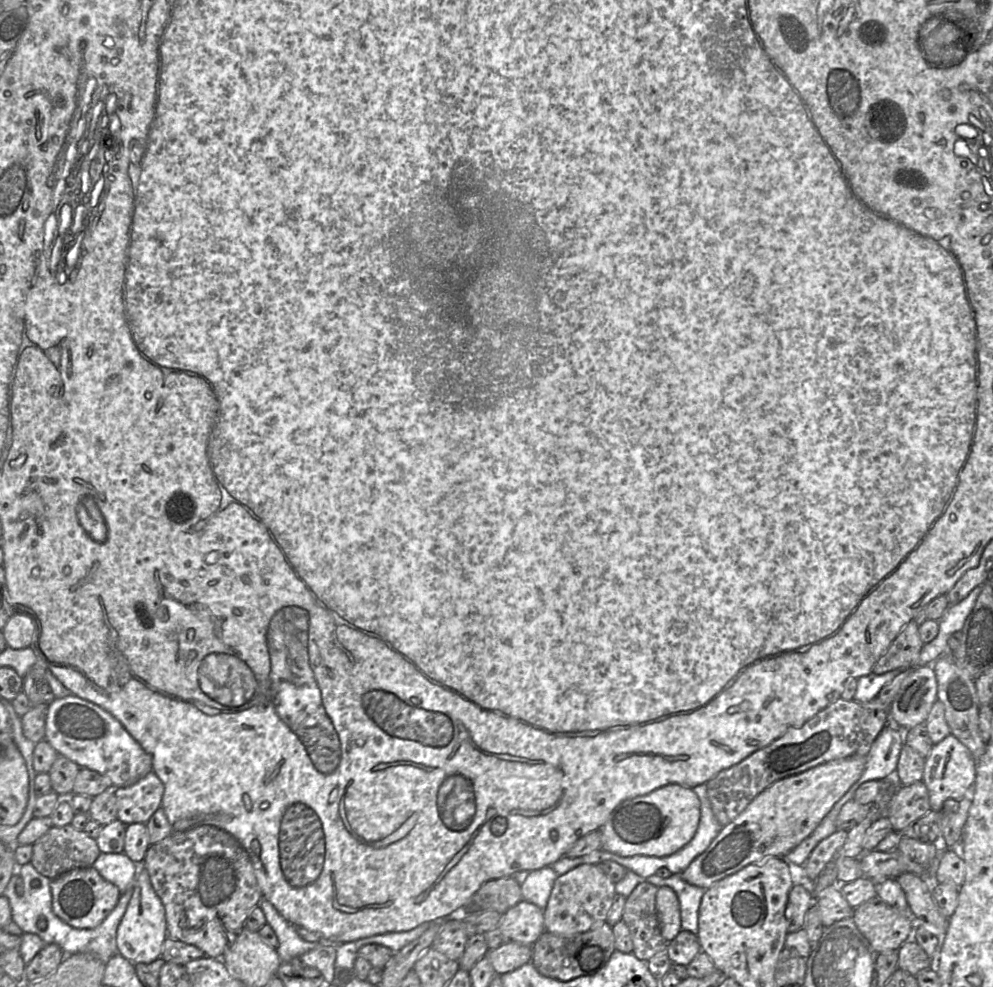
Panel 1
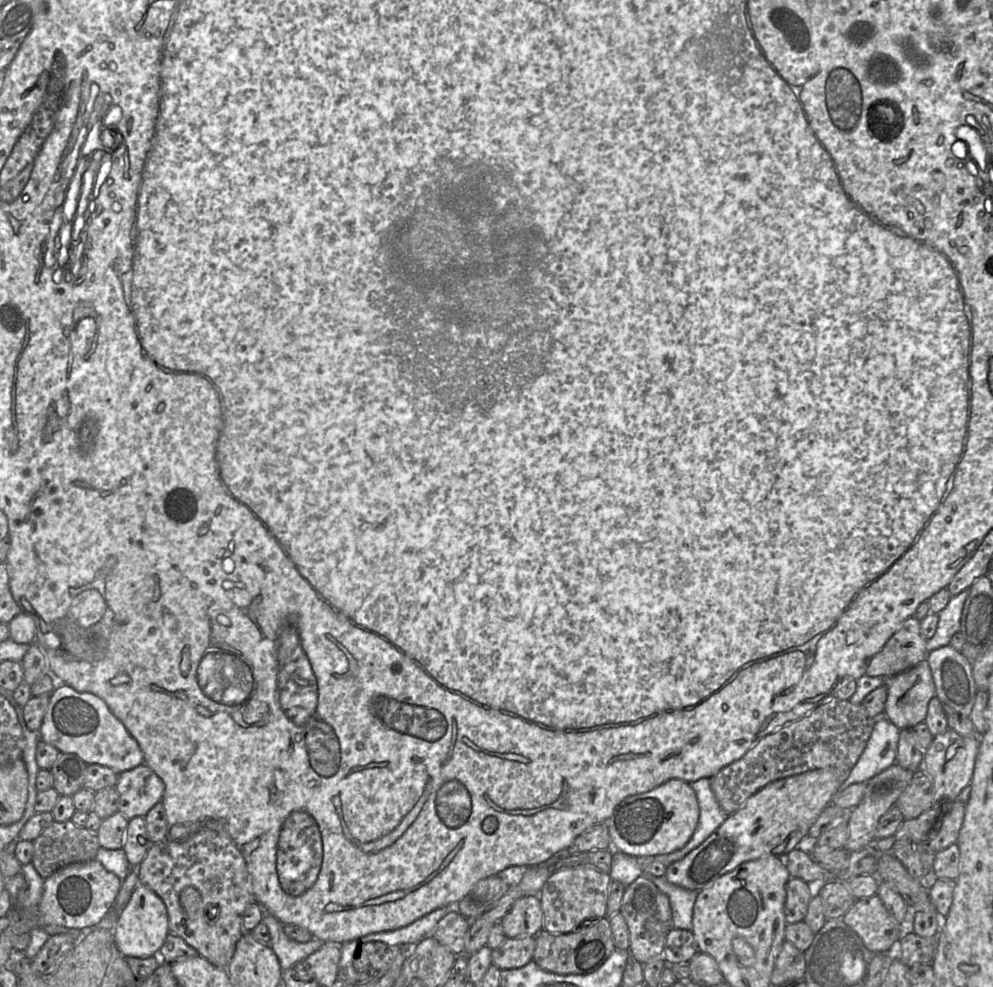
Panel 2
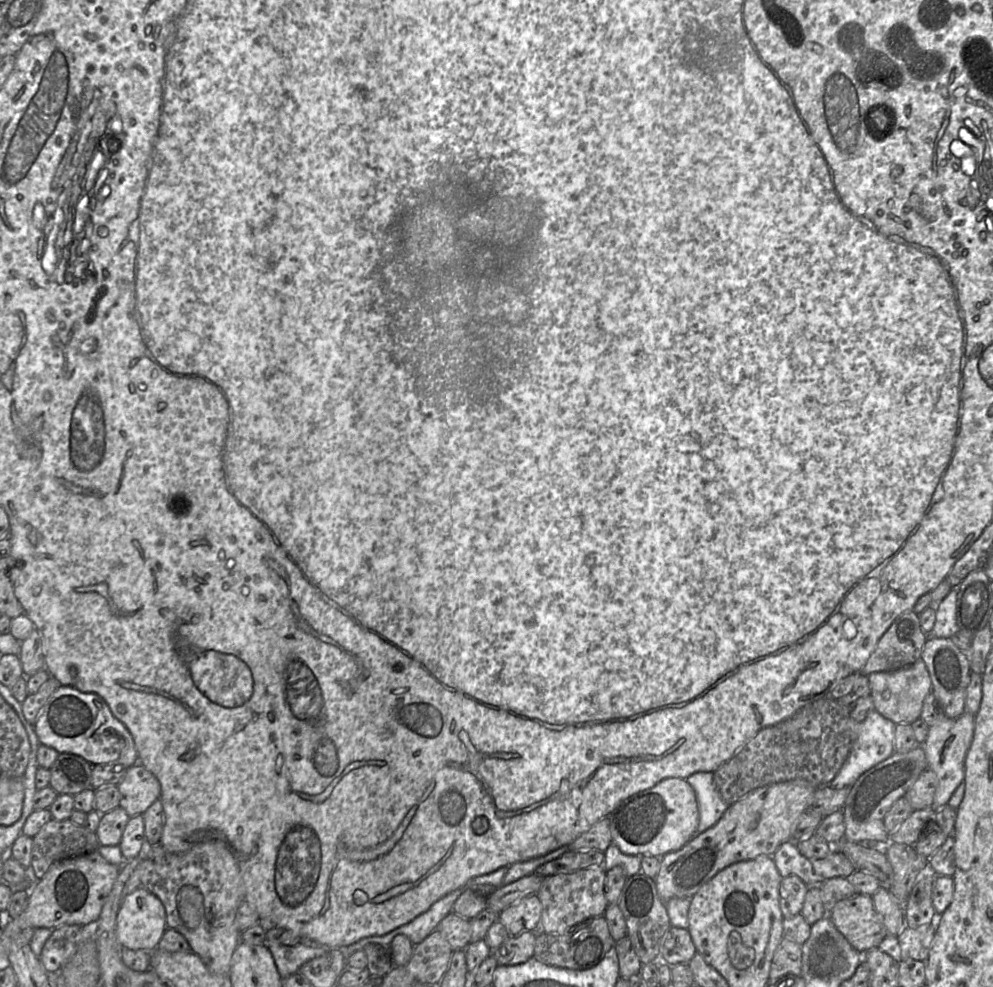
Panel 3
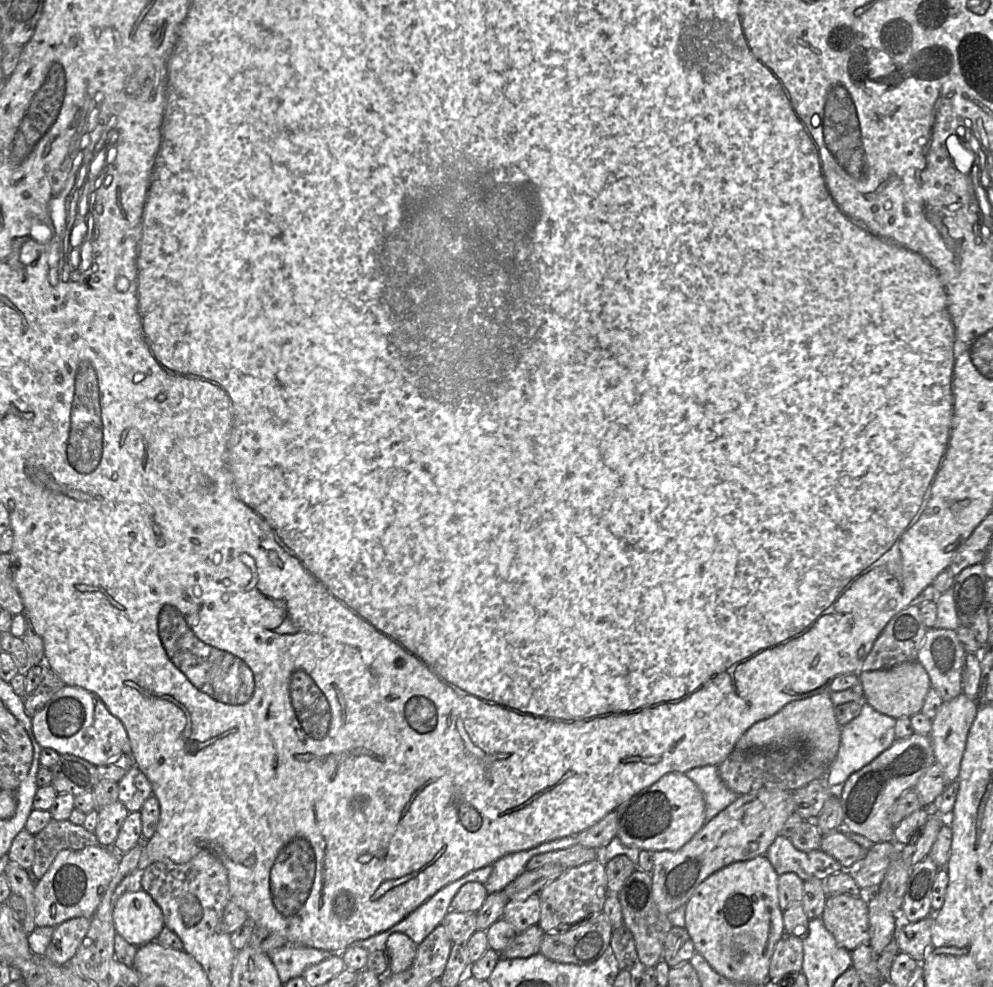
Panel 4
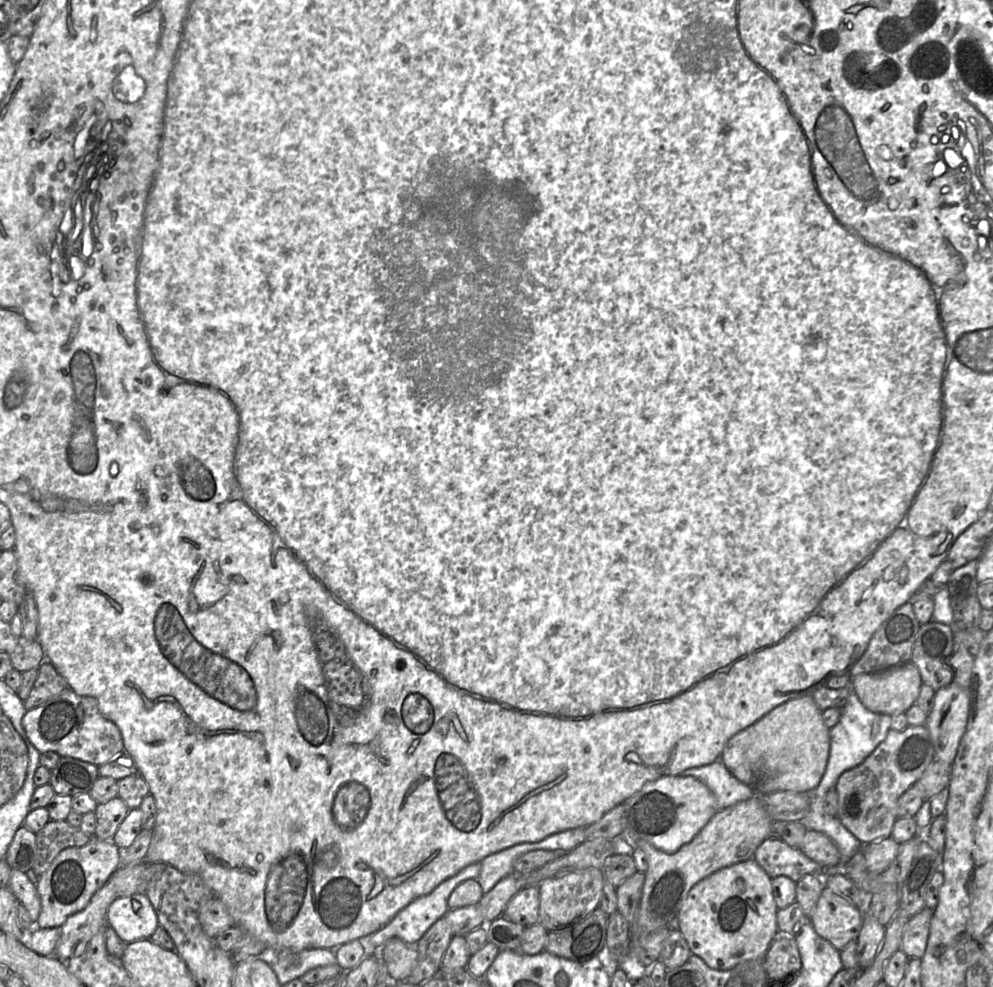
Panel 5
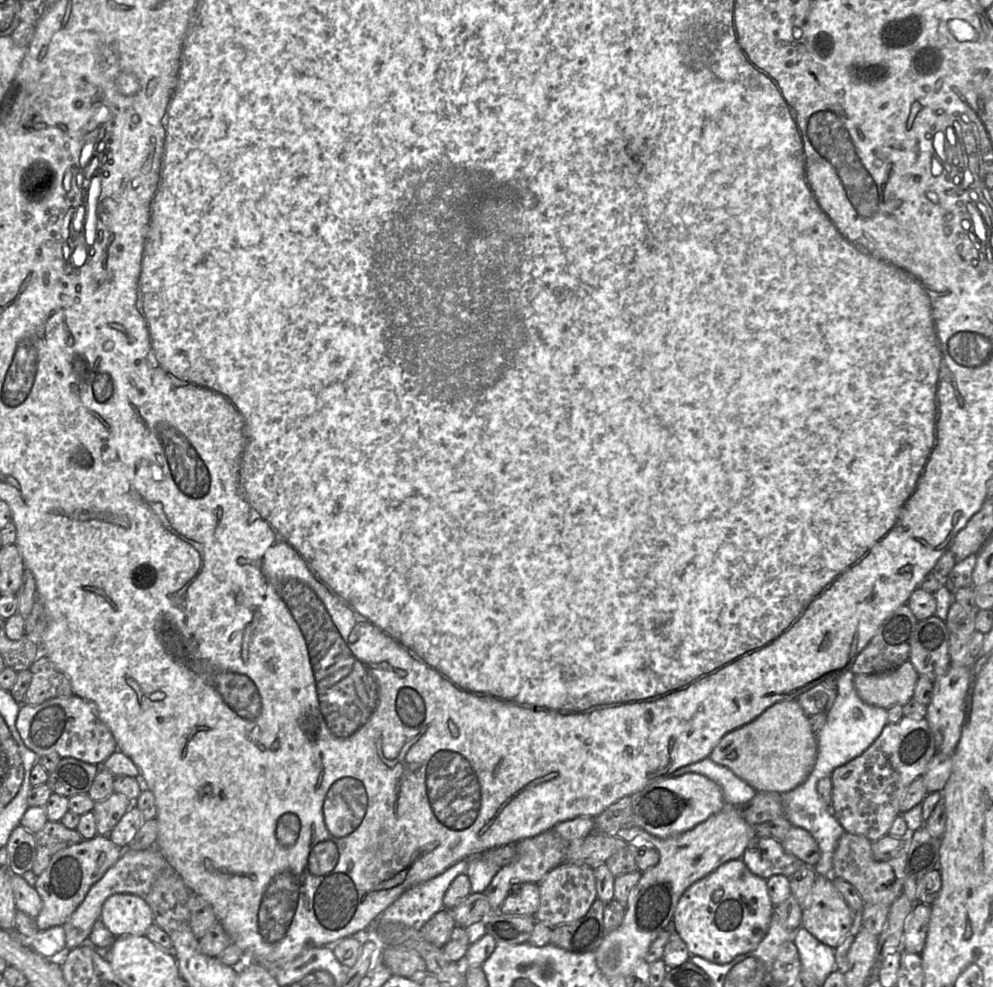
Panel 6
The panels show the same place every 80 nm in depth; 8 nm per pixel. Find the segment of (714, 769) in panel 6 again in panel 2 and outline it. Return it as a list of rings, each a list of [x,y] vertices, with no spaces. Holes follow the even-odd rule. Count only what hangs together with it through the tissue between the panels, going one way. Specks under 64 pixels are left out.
[[[701,778],[689,784],[694,790],[699,804],[699,821],[694,833],[692,834],[689,841],[681,849],[676,850],[672,853],[664,854],[664,855],[648,856],[648,857],[636,857],[641,868],[643,869],[643,872],[644,872],[644,869],[646,869],[646,866],[653,861],[661,862],[663,865],[668,867],[670,864],[678,860],[681,860],[690,851],[692,851],[693,849],[698,847],[702,842],[704,842],[724,822],[724,820],[728,816],[720,807],[711,789],[710,778]]]

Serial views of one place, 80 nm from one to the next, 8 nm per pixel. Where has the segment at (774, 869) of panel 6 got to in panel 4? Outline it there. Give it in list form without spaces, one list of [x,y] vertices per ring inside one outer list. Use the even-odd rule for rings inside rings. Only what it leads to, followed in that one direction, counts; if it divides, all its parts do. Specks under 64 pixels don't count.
[[[777,836],[769,846],[765,857],[780,876],[795,873],[803,881],[818,879],[824,881],[828,876],[840,872],[841,864],[821,850],[797,850],[789,838]]]

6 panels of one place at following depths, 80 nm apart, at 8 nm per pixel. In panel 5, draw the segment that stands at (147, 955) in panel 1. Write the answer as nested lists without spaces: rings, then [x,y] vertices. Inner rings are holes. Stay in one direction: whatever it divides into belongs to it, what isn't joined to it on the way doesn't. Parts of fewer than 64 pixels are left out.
[[[144,893],[115,899],[107,910],[106,924],[126,943],[150,939],[159,926],[153,905]]]

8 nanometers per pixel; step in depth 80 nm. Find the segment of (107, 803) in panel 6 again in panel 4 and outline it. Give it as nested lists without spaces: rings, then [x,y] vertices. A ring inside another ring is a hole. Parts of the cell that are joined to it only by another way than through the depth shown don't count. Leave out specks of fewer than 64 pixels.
[[[119,800],[98,810],[98,823],[94,831],[101,846],[112,847],[120,827],[130,813]]]

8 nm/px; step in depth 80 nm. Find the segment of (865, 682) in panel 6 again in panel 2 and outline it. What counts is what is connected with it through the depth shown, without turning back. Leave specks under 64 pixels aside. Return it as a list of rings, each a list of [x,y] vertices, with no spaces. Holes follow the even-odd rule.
[[[926,660],[907,671],[886,677],[887,699],[884,715],[900,730],[925,721],[935,685]]]

